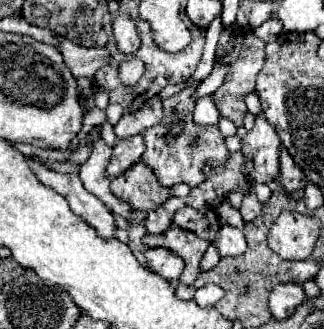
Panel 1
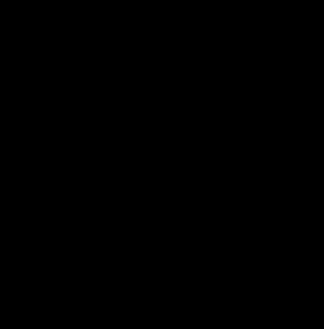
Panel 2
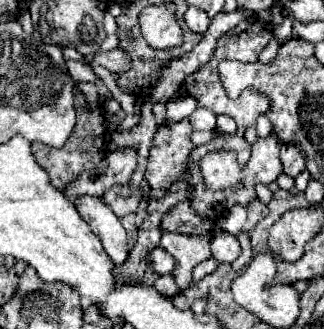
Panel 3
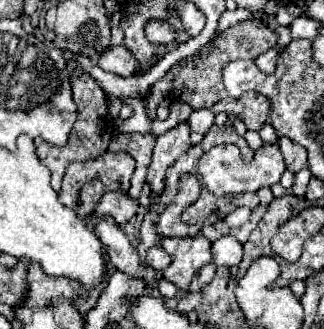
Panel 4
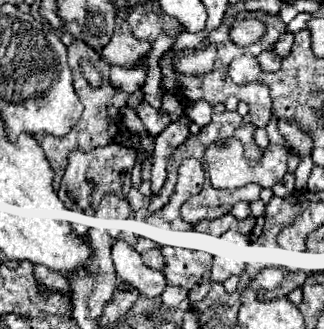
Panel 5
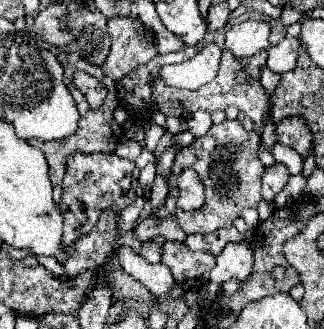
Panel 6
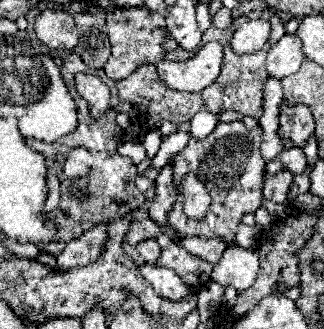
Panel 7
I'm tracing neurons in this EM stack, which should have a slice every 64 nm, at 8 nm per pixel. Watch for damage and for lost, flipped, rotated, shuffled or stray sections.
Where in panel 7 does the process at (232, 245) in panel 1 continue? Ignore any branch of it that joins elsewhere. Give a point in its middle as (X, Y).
(238, 268)

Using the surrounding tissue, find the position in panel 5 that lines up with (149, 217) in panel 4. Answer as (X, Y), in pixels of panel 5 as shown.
(150, 211)

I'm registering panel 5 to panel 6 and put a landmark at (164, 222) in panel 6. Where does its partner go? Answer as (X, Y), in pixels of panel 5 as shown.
(165, 215)

